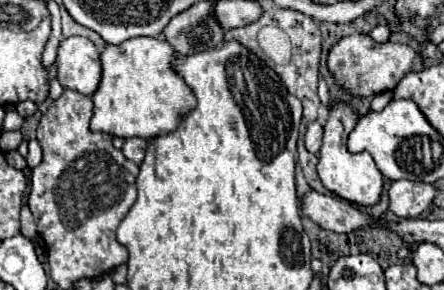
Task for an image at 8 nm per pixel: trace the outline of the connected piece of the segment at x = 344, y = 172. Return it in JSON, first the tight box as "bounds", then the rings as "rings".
{"bounds":[318,100,384,206],"rings":[[[332,100],[332,104],[328,106],[328,120],[324,124],[324,142],[320,148],[318,176],[322,184],[336,196],[348,202],[366,206],[366,204],[376,204],[380,200],[384,178],[368,152],[352,154],[346,148],[348,134],[354,130],[354,124],[358,124],[358,120],[360,120],[360,114],[350,104],[346,104],[344,100]]]}

